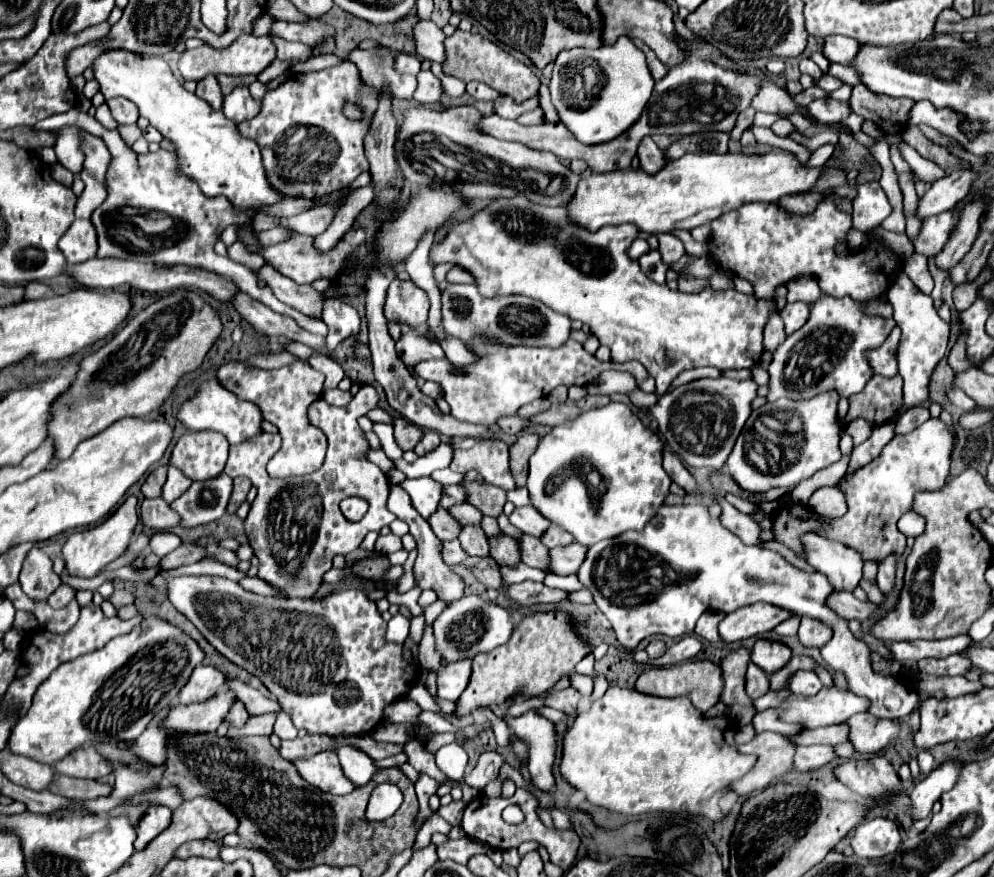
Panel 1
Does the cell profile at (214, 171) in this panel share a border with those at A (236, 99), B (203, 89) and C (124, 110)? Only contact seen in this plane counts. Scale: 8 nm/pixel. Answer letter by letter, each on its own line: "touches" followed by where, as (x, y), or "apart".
A: touches (227, 117)
B: touches (206, 102)
C: touches (129, 100)

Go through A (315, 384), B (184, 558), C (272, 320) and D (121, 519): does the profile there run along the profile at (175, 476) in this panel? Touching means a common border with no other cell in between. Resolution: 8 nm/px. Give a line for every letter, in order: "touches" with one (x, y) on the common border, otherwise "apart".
A: apart
B: apart
C: apart
D: apart

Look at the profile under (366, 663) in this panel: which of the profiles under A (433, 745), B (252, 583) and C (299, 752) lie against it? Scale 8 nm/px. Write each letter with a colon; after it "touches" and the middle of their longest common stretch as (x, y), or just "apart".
A: apart
B: touches (256, 592)
C: touches (322, 733)

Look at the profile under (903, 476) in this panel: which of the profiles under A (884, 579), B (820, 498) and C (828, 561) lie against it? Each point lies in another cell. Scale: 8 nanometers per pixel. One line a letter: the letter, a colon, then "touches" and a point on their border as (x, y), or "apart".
A: touches (887, 556)
B: touches (832, 515)
C: touches (831, 540)

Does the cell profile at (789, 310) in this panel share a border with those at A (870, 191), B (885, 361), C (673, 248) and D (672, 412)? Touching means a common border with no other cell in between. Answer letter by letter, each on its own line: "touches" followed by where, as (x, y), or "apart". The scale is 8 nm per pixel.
A: apart
B: apart
C: apart
D: apart

